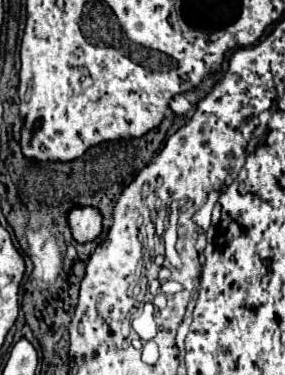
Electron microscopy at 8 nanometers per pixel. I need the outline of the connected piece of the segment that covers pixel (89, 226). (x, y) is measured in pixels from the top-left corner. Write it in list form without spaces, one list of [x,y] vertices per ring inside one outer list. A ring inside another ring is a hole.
[[[75,207],[67,215],[71,235],[77,243],[89,243],[101,233],[101,213],[95,207]]]

